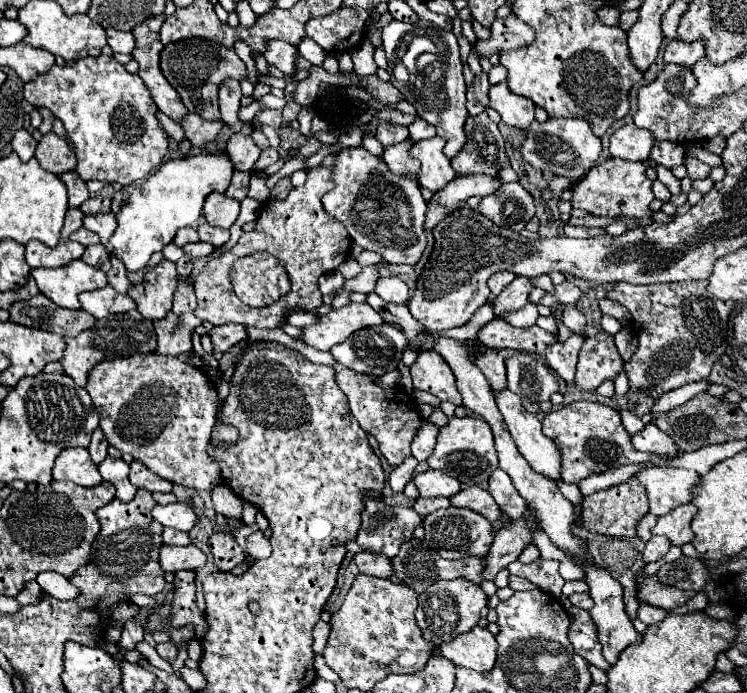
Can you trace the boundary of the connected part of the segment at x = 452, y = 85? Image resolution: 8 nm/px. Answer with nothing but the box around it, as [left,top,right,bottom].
[382,20,468,160]

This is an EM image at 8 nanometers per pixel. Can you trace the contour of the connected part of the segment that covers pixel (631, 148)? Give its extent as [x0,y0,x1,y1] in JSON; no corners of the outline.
[610,124,654,162]

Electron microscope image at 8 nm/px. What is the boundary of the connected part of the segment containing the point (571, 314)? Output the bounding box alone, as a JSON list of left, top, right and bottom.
[562,306,586,336]

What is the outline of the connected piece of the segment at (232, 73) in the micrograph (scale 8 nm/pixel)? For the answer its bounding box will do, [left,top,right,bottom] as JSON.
[160,38,248,120]

